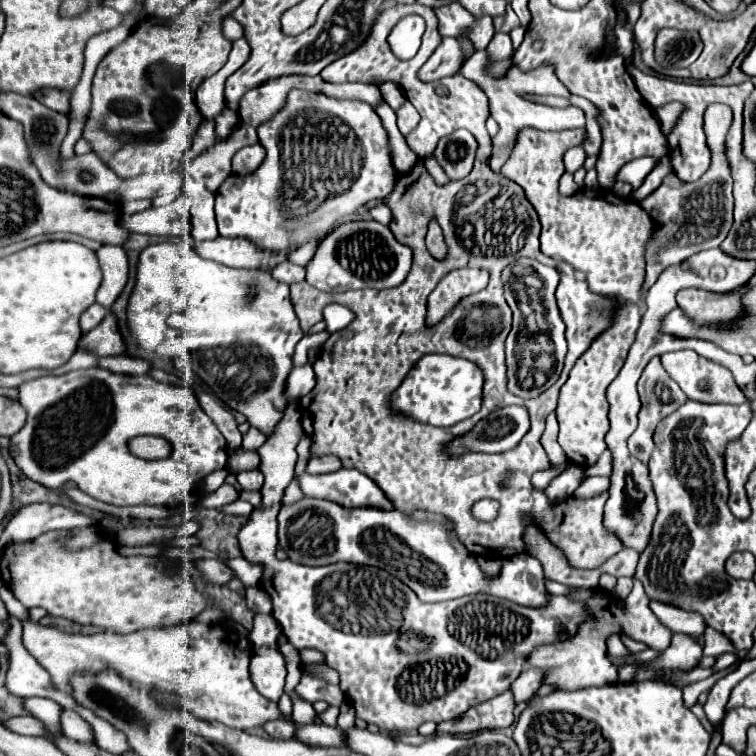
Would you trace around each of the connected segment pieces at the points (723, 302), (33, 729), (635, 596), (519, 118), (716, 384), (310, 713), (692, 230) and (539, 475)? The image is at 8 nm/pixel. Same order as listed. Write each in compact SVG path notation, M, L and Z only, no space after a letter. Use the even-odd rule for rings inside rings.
M697 288L680 290L678 306L698 322L728 322L740 312L740 290L718 294Z
M12 716L12 718L2 720L2 726L6 726L12 732L26 734L26 736L38 736L38 734L44 736L46 734L46 726L34 716Z
M634 580L632 592L624 598L624 606L618 606L618 614L614 612L614 598L610 592L602 592L600 588L580 588L570 586L572 594L568 594L574 602L584 602L588 618L578 626L574 636L568 636L566 640L556 640L552 644L538 646L528 656L528 664L536 668L546 668L546 676L542 684L552 684L556 690L580 690L584 686L608 686L612 682L618 682L614 664L608 660L606 652L606 640L612 634L624 634L632 640L640 640L648 644L656 651L663 651L670 646L672 632L658 622L658 618L650 610L650 598L646 596L644 588L640 586L640 580ZM596 590L596 594L592 594Z
M478 50L466 62L466 66L462 66L460 72L462 72L464 78L476 82L484 90L484 94L488 96L488 102L490 102L490 116L500 126L498 134L492 138L492 156L490 156L490 162L488 162L494 172L498 172L500 166L510 156L518 128L532 124L534 128L540 128L540 130L562 130L562 128L574 128L574 126L584 126L586 124L584 122L584 112L580 108L576 108L572 104L568 104L564 108L558 108L556 104L548 104L548 98L570 100L570 92L556 78L552 66L540 66L540 68L530 70L530 72L520 72L516 66L512 66L504 78L492 80L484 74L484 62L486 62L486 52Z
M694 350L668 352L668 354L662 354L660 358L662 358L662 366L666 368L666 372L678 382L678 386L684 390L684 394L688 398L692 398L696 402L720 402L720 404L742 404L744 402L744 394L736 386L732 372L726 366L710 362L702 356L698 356ZM702 382L708 382L710 386L704 390L704 388L700 388Z
M291 694L290 697L293 704L292 718L296 722L306 724L306 722L314 722L314 720L316 720L318 714L316 714L316 710L312 708L312 704L300 700L296 694Z
M712 104L704 113L704 128L708 134L708 144L712 148L712 166L710 170L696 182L686 184L686 190L700 190L700 200L710 200L712 216L708 216L708 202L696 202L696 196L678 196L678 176L674 172L669 173L648 198L640 200L640 206L648 212L648 216L654 220L656 230L652 232L652 242L648 242L648 250L644 250L646 260L646 284L644 288L650 288L656 278L664 272L664 266L672 266L676 262L684 262L692 254L698 254L708 248L718 248L720 242L726 238L730 226L732 226L732 176L730 166L722 154L724 148L724 136L732 122L732 112L726 104Z
M568 462L562 464L562 466L550 466L546 470L538 470L534 476L532 476L532 486L536 490L544 490L556 476L560 476L564 470L568 468Z

